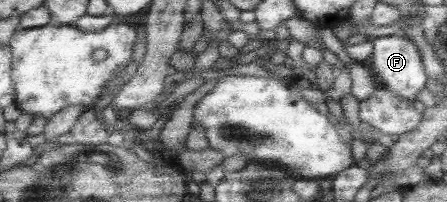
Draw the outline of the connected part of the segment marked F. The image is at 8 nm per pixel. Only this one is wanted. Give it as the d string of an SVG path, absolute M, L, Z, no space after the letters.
M396 34L376 37L373 44L375 45L373 56L367 64L374 72L380 87L395 93L404 102L416 103L419 93L427 88L427 81L430 78L424 65L424 53L420 50L419 43L412 42L412 39L401 34Z

